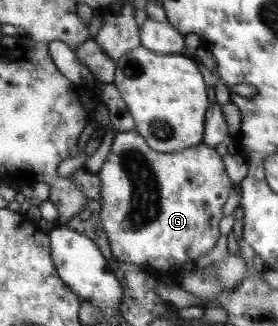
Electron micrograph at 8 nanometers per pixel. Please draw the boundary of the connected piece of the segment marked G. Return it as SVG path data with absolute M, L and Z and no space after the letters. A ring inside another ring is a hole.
M130 130L129 132L116 132L112 138L106 158L98 170L97 176L100 180L101 214L99 215L99 220L101 220L104 232L108 236L108 242L111 245L111 252L113 252L113 258L115 258L115 260L135 264L145 271L151 268L151 270L165 272L165 270L169 270L169 268L173 268L173 266L181 266L181 264L187 262L187 260L205 256L205 254L215 246L215 241L220 235L218 222L223 216L221 208L232 192L233 186L229 180L229 176L227 176L227 172L225 172L225 166L223 166L223 162L221 162L221 157L215 151L215 148L205 144L196 144L195 146L187 147L180 151L162 153L149 148L144 138L135 133L134 130Z

